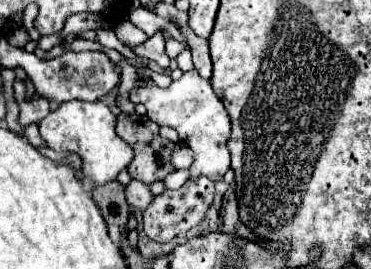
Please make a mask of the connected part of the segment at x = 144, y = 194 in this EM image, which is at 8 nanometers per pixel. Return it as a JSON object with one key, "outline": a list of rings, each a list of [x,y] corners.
{"outline":[[[131,181],[127,187],[125,187],[125,193],[127,193],[127,201],[131,207],[135,209],[147,209],[147,203],[153,201],[153,193],[149,189],[149,185],[141,183],[141,181]]]}

